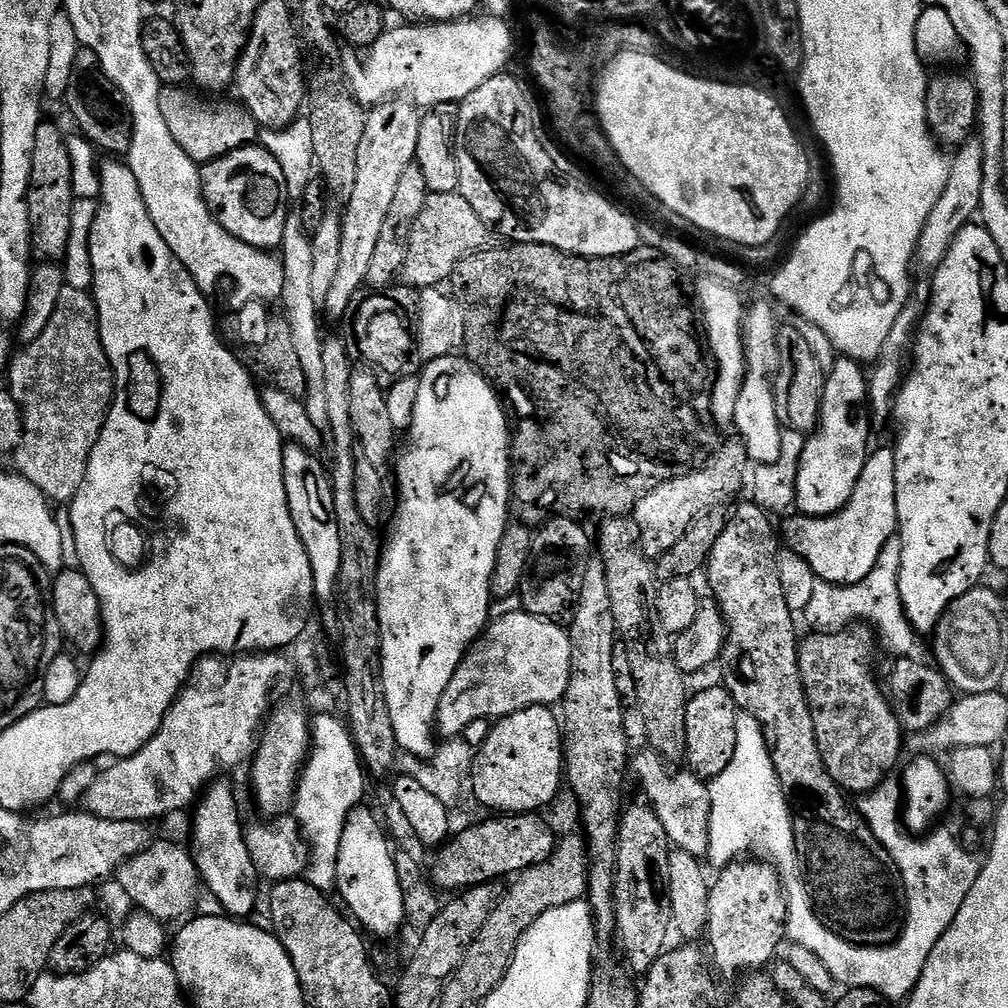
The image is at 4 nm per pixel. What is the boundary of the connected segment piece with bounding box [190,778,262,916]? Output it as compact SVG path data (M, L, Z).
M227 779L215 781L199 797L192 816L192 860L200 872L203 887L212 891L212 896L232 916L248 916L256 908L256 899L260 896L262 877L251 860L250 850L245 846L227 848L224 844L213 845L218 830L236 830L240 826L240 808L236 805L236 792L227 784Z

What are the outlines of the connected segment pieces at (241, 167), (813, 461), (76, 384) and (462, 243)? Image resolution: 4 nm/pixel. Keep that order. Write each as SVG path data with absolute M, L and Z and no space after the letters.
M249 146L234 150L222 158L211 160L200 168L200 185L204 191L204 201L208 204L208 209L226 231L234 234L234 238L255 248L279 249L288 221L290 197L286 178L282 178L282 166L278 166L278 158L274 158L274 154L267 152L263 146Z
M847 358L837 359L824 381L824 393L820 403L820 422L816 431L807 437L802 450L800 468L797 470L795 507L806 516L833 516L838 510L850 502L850 494L854 494L854 486L858 474L862 474L862 466L868 461L868 420L866 411L868 404L868 376L859 363Z
M65 286L46 330L38 334L33 344L25 344L19 350L6 369L7 391L18 402L24 420L14 468L50 502L67 505L86 478L90 454L116 397L116 375L102 346L91 291Z
M459 191L431 193L426 198L426 206L422 206L422 214L418 214L418 222L414 222L414 230L408 239L406 262L402 266L399 279L413 290L443 285L451 281L456 261L464 260L473 252L483 252L489 247L488 235L488 225Z

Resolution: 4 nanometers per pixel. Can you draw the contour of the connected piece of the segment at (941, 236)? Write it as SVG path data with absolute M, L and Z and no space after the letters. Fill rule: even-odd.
M976 138L969 139L955 149L948 165L946 188L942 190L942 196L938 198L938 202L934 202L934 210L930 210L930 218L926 218L926 226L922 226L922 234L916 243L914 260L917 265L921 264L928 270L935 270L942 262L942 258L946 258L956 235L967 224L973 223L974 217L980 211L983 157L982 146Z

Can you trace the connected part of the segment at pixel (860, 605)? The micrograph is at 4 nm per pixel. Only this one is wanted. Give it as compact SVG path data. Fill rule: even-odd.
M889 542L885 545L876 565L870 574L857 584L825 584L818 582L814 586L814 594L810 597L810 604L803 612L803 619L808 619L809 629L812 630L839 630L857 622L874 629L879 643L896 658L908 658L913 655L916 648L917 635L909 624L904 607L900 602L900 545Z

